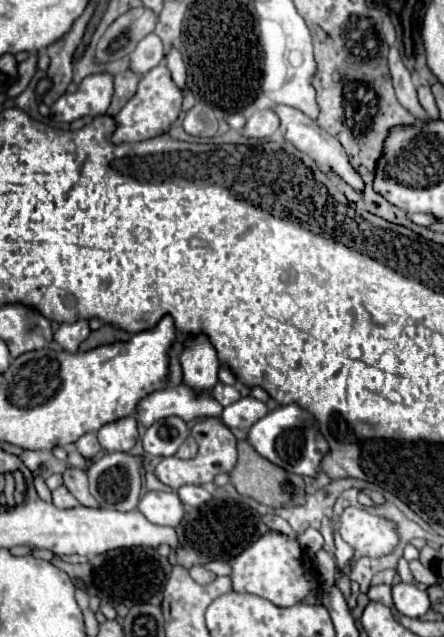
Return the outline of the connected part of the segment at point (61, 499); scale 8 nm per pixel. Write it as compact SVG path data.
M60 486L52 492L52 502L54 502L56 508L74 508L74 506L78 506L78 500L64 486Z

